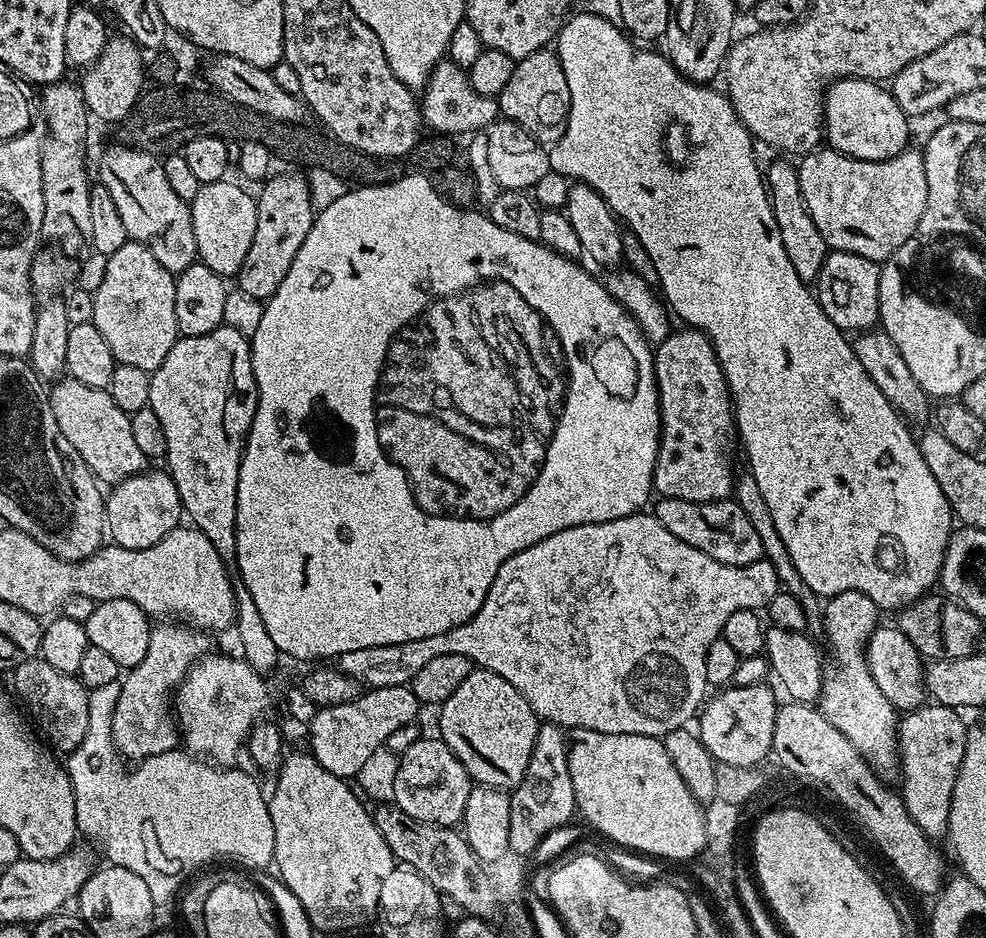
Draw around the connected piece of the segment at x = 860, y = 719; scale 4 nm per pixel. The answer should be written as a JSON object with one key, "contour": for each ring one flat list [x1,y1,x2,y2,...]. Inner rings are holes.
{"contour":[[846,590,837,596,827,597,824,604,824,640,828,643,823,661,824,677,818,707,820,712,840,730,858,750,864,761,878,774,895,769,900,754,900,720,898,710,878,690,874,674,868,665,868,640,878,627,876,619,882,616,881,609,858,590]]}

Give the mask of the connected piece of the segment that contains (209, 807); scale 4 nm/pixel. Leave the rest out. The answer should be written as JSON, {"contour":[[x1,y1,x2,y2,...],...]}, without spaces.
{"contour":[[120,680,110,686,98,686,88,694,90,722,86,722,86,736,67,757,66,769,73,786,74,814,79,835,89,836,104,847,109,865,125,868,138,874,150,886,153,909,160,910,177,899,184,879,195,868,225,856,237,860,251,870,264,870,275,858,274,825,268,809,266,792,240,766,217,766,205,762,184,750,163,752,139,761,133,772,127,772,125,761,112,742,112,711,118,702]]}

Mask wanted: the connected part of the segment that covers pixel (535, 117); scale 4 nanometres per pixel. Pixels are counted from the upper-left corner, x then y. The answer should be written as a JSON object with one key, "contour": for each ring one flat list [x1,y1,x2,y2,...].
{"contour":[[540,48,534,54,516,61,514,74,506,82,506,90,498,98,500,116,522,126,540,144,557,144,564,136,570,114,570,86,566,86,566,74,555,51]]}

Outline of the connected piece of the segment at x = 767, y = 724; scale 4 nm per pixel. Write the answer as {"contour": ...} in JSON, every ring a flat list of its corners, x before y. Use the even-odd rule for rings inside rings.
{"contour":[[764,682,728,686,717,692,720,693,713,700,711,697,699,713,700,741,717,762,746,767,763,765,764,759,769,759,772,751,774,718,778,707,775,694,764,685]]}

